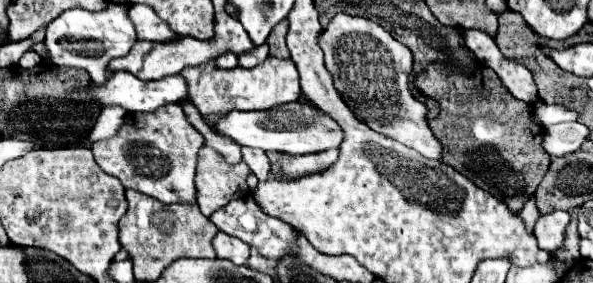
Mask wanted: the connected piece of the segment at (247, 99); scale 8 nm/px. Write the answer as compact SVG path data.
M268 57L264 63L252 69L218 69L214 63L204 63L202 67L186 67L186 71L182 71L180 75L188 83L190 101L210 123L214 123L214 119L220 119L222 115L228 115L230 111L272 109L282 103L296 101L302 93L294 61L274 57Z

